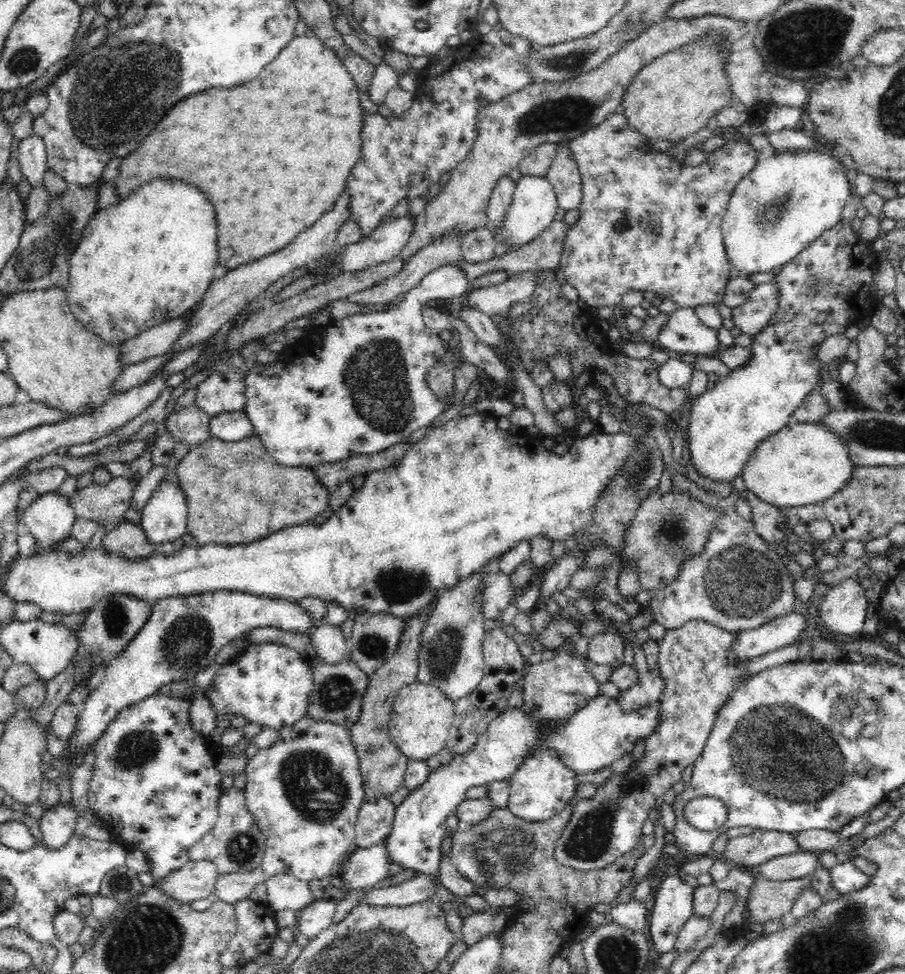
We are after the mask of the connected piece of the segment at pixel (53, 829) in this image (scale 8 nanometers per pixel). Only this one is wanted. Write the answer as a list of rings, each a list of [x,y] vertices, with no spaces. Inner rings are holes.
[[[61,801],[43,811],[39,824],[43,844],[49,849],[62,849],[74,836],[78,811],[73,803],[68,805]]]

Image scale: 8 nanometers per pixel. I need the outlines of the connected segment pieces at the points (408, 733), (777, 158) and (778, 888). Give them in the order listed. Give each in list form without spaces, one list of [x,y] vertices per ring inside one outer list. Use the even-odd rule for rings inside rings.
[[[416,682],[399,690],[389,721],[390,740],[409,760],[424,760],[446,748],[455,718],[455,702],[436,687]]]
[[[765,134],[752,135],[749,143],[757,150],[755,165],[735,186],[721,225],[732,269],[747,278],[786,265],[820,234],[836,226],[854,190],[853,175],[836,160],[822,138],[814,149],[794,154],[792,150],[778,153]]]
[[[811,876],[787,881],[756,878],[746,899],[749,908],[745,926],[758,928],[772,919],[787,919],[796,898],[811,886]]]

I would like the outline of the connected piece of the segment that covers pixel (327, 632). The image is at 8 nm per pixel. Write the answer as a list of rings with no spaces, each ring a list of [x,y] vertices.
[[[324,622],[313,630],[310,637],[316,654],[330,665],[344,660],[349,651],[348,639],[340,626]]]

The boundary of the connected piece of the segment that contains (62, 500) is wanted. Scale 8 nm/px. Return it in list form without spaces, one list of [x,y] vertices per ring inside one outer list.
[[[57,491],[39,494],[38,498],[33,500],[23,511],[20,521],[30,528],[38,551],[60,551],[56,549],[60,546],[60,542],[62,543],[65,538],[71,538],[71,528],[77,516],[72,509],[72,505],[70,505],[68,496],[64,496]]]

